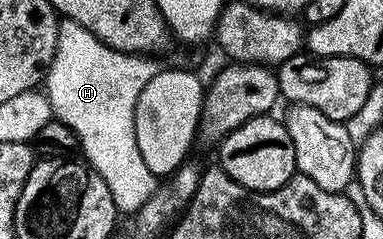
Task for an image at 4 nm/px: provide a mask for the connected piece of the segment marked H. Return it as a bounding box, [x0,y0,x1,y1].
[44,21,160,216]

